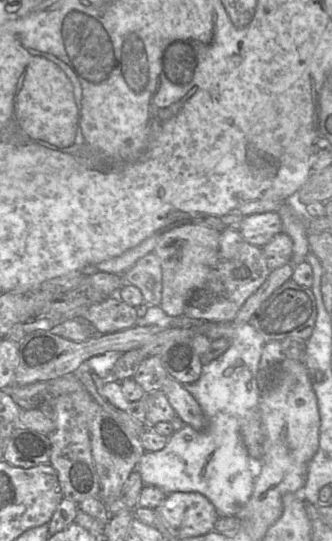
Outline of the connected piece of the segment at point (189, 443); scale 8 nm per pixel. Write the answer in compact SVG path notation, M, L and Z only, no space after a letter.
M205 322L203 335L211 341L220 338L228 338L231 341L228 350L217 359L203 365L201 375L196 382L182 384L201 406L208 419L208 427L204 431L197 431L186 425L179 432L174 432L162 450L145 452L135 470L140 473L145 486L156 486L166 494L198 492L214 505L219 518L232 517L236 516L249 501L253 492L254 481L259 475L260 461L249 456L240 430L243 419L259 405L260 388L257 382L257 373L266 342L250 323Z

